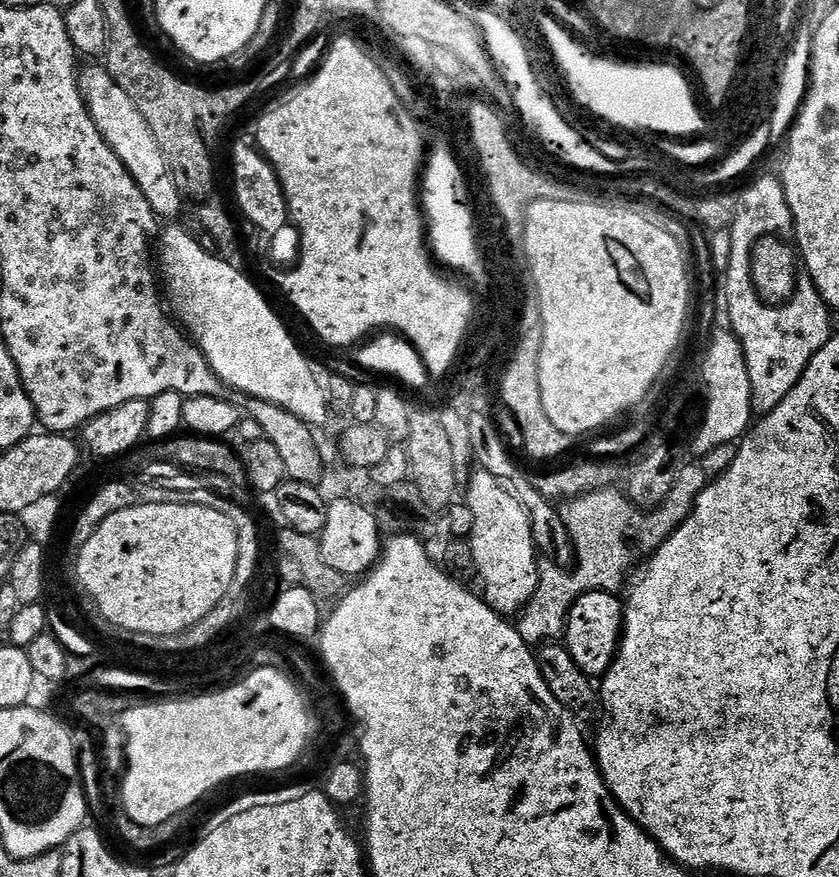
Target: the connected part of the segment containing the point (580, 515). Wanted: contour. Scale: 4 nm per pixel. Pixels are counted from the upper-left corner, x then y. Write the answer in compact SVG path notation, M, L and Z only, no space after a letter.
M616 486L576 496L563 505L562 515L570 548L576 551L576 568L572 573L554 564L541 567L538 586L518 621L520 636L529 646L557 641L565 633L568 614L578 597L592 591L615 593L624 584L624 572L643 556L651 557L652 544L668 533L668 528L676 531L672 527L676 508L639 508Z

